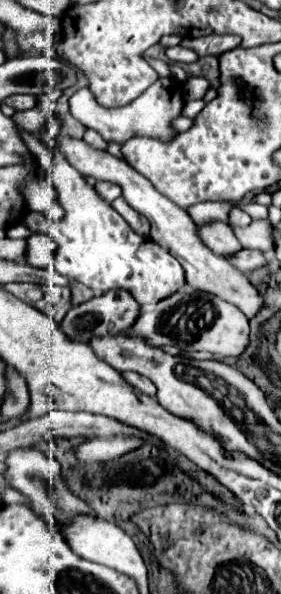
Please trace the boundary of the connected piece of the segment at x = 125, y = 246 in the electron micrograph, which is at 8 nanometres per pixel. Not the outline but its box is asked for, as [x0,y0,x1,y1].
[24,115,184,305]

